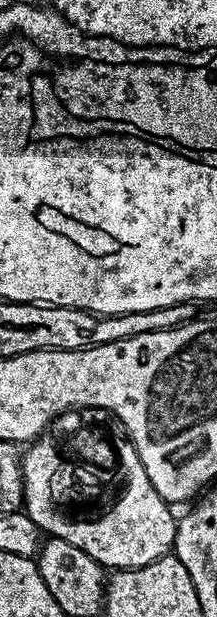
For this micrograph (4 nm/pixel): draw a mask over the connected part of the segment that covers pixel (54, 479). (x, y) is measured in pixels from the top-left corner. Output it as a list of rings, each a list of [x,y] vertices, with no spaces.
[[[96,427],[75,439],[58,431],[54,439],[46,433],[33,440],[20,455],[24,510],[47,536],[84,549],[84,553],[101,563],[103,568],[143,567],[162,555],[171,554],[178,528],[176,515],[170,512],[173,511],[171,504],[165,503],[160,493],[152,489],[140,453],[136,453],[126,432],[114,427]]]

